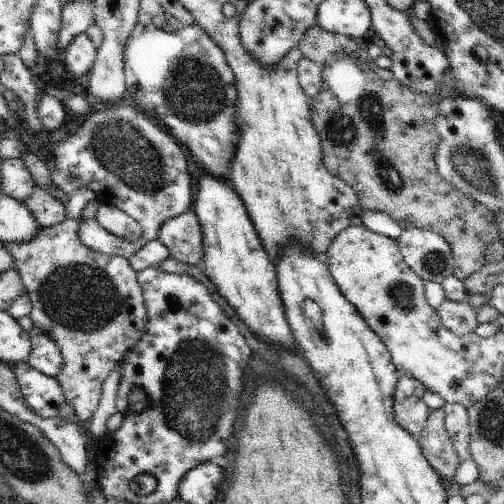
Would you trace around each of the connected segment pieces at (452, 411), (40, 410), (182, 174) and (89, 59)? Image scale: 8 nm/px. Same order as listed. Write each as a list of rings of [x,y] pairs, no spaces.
[[[445,403],[444,426],[461,461],[471,458],[469,451],[470,429],[467,408],[458,403]]]
[[[24,361],[13,368],[27,405],[44,418],[58,417],[60,406],[67,401],[56,377],[45,375]]]
[[[127,100],[108,106],[102,112],[86,116],[85,121],[67,140],[53,142],[53,155],[55,170],[51,171],[54,184],[67,194],[73,193],[80,187],[91,188],[96,192],[98,202],[111,203],[123,210],[128,216],[137,220],[142,227],[141,237],[134,243],[114,236],[108,232],[95,217],[79,221],[78,237],[80,241],[90,249],[99,253],[121,256],[129,259],[136,254],[148,242],[158,239],[161,226],[171,218],[180,216],[192,208],[192,181],[193,177],[188,171],[188,160],[180,144],[172,138],[150,116],[136,110]]]
[[[82,31],[67,46],[63,60],[67,72],[70,72],[74,78],[80,79],[83,76],[88,76],[96,57],[97,48],[94,47],[92,40],[86,35],[85,31]]]

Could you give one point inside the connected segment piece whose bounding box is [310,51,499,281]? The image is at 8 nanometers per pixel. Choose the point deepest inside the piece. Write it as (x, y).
(378, 136)

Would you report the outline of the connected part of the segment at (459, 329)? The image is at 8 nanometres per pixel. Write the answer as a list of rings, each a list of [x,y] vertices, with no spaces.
[[[445,298],[437,308],[441,323],[458,336],[473,333],[478,327],[477,309],[468,300],[453,301]]]

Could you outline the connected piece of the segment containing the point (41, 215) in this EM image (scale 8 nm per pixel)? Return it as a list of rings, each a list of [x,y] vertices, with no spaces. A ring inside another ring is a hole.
[[[38,185],[34,187],[33,195],[24,204],[43,227],[60,224],[66,217],[64,204]]]

